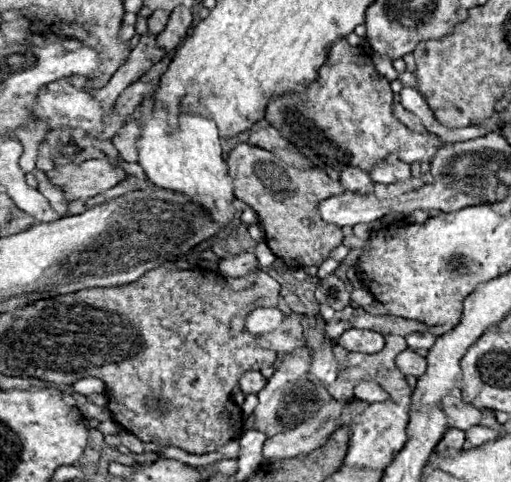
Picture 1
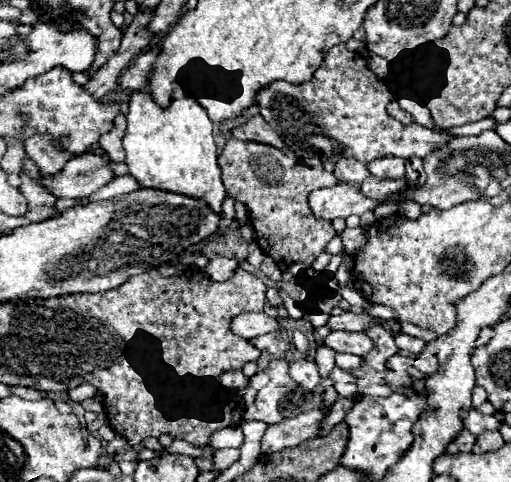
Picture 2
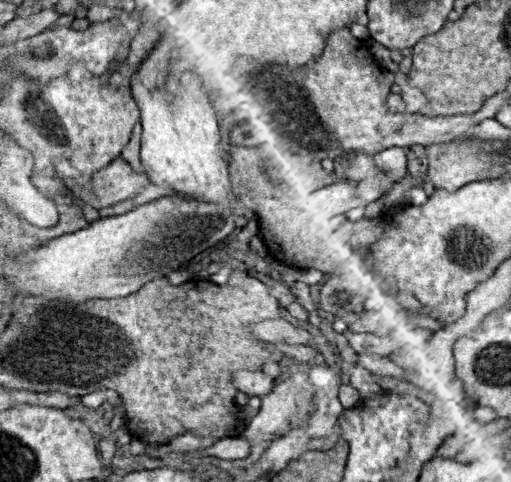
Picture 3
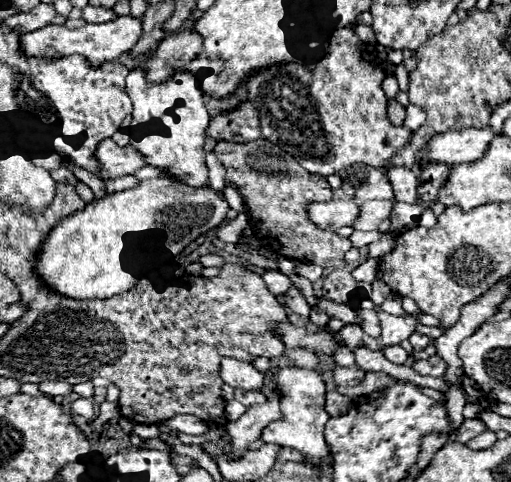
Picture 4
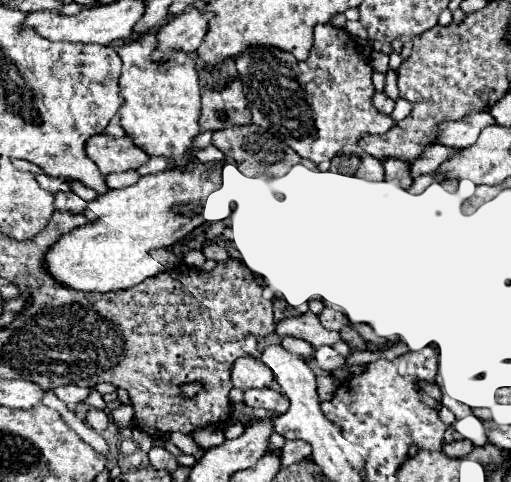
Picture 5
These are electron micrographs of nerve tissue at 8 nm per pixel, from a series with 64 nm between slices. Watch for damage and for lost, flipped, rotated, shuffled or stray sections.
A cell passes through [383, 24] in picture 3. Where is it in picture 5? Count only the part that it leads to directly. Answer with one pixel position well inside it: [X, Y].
[408, 3]

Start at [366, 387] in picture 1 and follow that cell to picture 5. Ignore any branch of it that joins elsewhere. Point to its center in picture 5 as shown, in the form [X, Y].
[328, 359]

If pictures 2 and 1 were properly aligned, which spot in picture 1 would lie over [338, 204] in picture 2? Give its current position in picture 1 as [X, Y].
[345, 214]

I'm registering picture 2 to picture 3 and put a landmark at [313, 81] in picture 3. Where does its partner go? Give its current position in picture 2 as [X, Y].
[310, 92]

